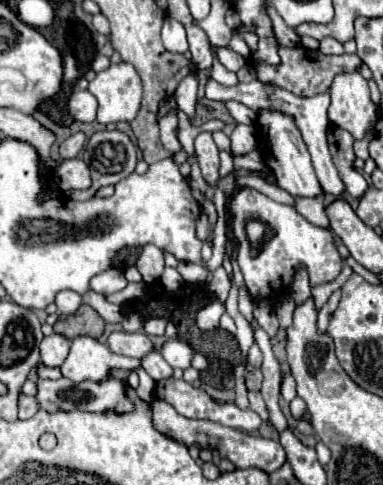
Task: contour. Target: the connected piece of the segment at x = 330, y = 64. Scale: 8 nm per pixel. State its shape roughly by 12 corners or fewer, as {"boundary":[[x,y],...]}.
{"boundary":[[281,46],[281,62],[257,78],[297,96],[315,96],[335,74],[359,70],[357,54],[327,56]]}

